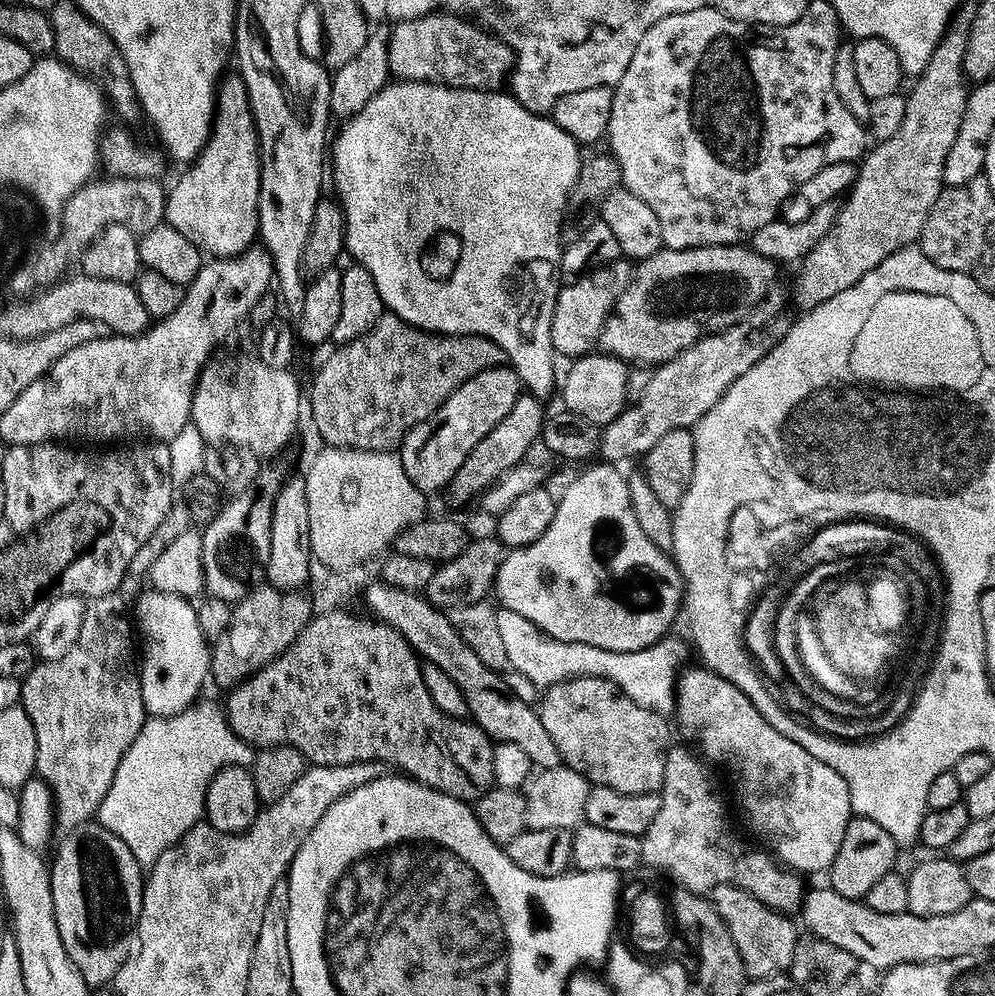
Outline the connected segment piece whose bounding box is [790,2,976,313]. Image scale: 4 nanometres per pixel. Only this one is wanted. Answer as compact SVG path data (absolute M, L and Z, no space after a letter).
M961 3L952 14L952 23L942 34L934 54L930 54L930 62L926 62L926 70L915 77L912 93L906 96L906 114L902 118L902 126L888 140L879 141L876 149L869 151L859 161L856 181L848 189L839 205L834 226L810 250L810 254L799 261L800 273L796 276L796 285L790 292L790 300L805 313L812 308L822 306L834 294L842 294L842 290L850 290L874 266L878 266L890 254L900 248L907 248L913 242L919 241L920 231L924 229L926 218L938 198L941 188L945 187L942 178L942 166L946 166L946 154L950 154L950 146L954 146L954 138L958 138L958 126L962 126L962 110L966 110L966 98L970 91L964 74L964 59L966 58L966 38L970 30L970 22L976 13L976 4Z

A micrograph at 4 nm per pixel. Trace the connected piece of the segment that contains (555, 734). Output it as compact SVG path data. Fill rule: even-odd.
M571 676L568 680L543 689L538 701L538 711L546 734L558 746L561 761L567 767L578 770L588 783L610 786L622 794L659 793L664 784L664 767L668 757L668 724L652 706L638 706L613 680L597 676Z

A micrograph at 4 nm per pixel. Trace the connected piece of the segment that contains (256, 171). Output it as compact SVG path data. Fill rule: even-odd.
M238 72L227 73L218 83L216 111L207 144L194 163L167 191L165 223L185 235L212 258L238 256L251 247L259 233L257 214L260 193L260 143L245 80Z

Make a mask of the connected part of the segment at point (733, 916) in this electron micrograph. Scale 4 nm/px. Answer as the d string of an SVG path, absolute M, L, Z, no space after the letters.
M714 886L710 899L714 910L718 910L718 918L726 922L730 938L734 938L734 946L742 958L745 977L757 980L788 972L798 939L798 931L796 932L795 926L792 925L791 915L766 906L766 902L758 902L754 894L738 886Z

